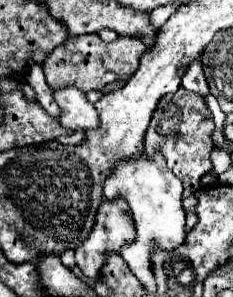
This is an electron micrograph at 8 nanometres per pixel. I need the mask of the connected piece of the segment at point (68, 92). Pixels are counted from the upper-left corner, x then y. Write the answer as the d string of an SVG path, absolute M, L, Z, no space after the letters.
M65 86L53 90L53 98L61 108L59 122L71 130L89 130L99 126L99 116L95 106L85 98L85 92L75 86Z

